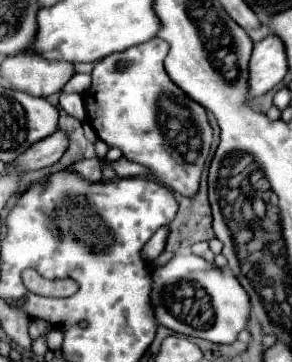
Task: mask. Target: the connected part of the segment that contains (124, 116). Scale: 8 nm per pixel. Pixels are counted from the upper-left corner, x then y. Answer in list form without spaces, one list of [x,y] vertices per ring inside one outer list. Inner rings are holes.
[[[151,38],[149,42],[131,46],[123,50],[121,54],[105,56],[95,64],[93,70],[93,84],[89,92],[83,94],[83,102],[87,108],[87,122],[97,132],[99,140],[103,140],[111,148],[119,148],[125,158],[143,164],[153,170],[153,176],[157,176],[165,186],[179,192],[181,196],[193,198],[199,190],[199,180],[205,168],[205,160],[211,148],[211,136],[213,130],[207,122],[207,112],[193,100],[187,100],[185,92],[181,92],[167,76],[163,68],[163,60],[169,52],[169,44],[161,38]],[[119,60],[127,62],[127,68],[117,70],[115,64]]]

